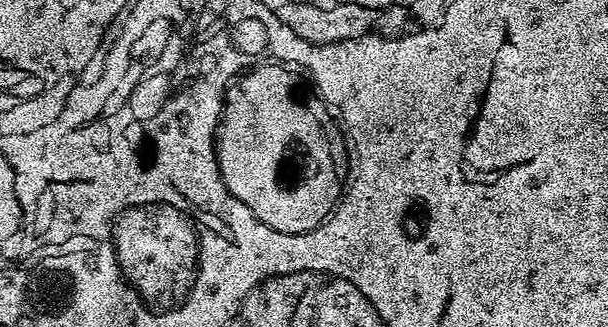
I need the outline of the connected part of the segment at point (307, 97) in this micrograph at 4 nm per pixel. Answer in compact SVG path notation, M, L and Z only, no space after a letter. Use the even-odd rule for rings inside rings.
M257 63L247 71L239 74L229 84L228 91L224 94L224 108L220 114L220 124L216 131L216 162L230 195L234 195L234 199L246 203L249 211L262 223L266 223L266 227L270 227L279 233L309 233L317 229L331 215L346 188L345 182L343 180L340 182L340 164L344 161L344 149L346 153L346 137L338 124L337 118L330 112L329 106L325 105L323 100L307 84L304 86L300 82L299 75L301 76L301 74L295 68L289 67L284 63L264 64ZM287 161L288 181L284 181L284 164Z

